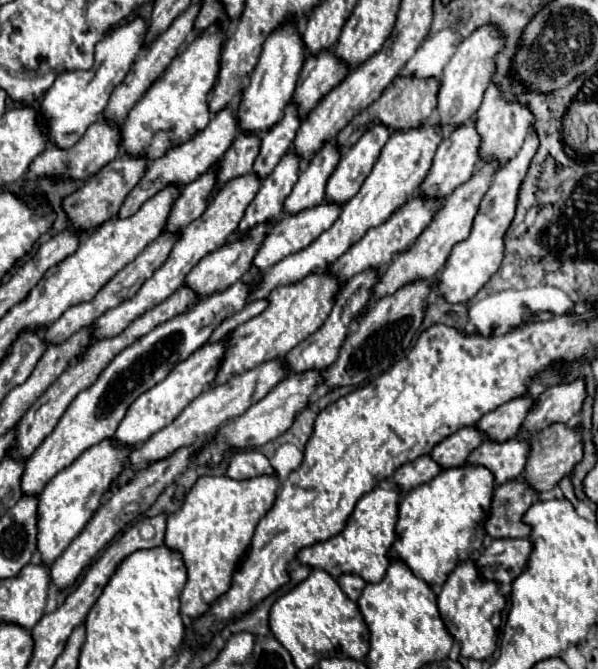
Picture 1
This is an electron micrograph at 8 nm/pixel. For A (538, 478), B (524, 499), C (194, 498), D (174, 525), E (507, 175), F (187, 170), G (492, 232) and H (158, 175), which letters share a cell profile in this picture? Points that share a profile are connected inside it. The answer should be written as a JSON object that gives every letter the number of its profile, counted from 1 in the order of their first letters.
{"A":1,"B":2,"C":3,"D":3,"E":4,"F":5,"G":4,"H":5}

